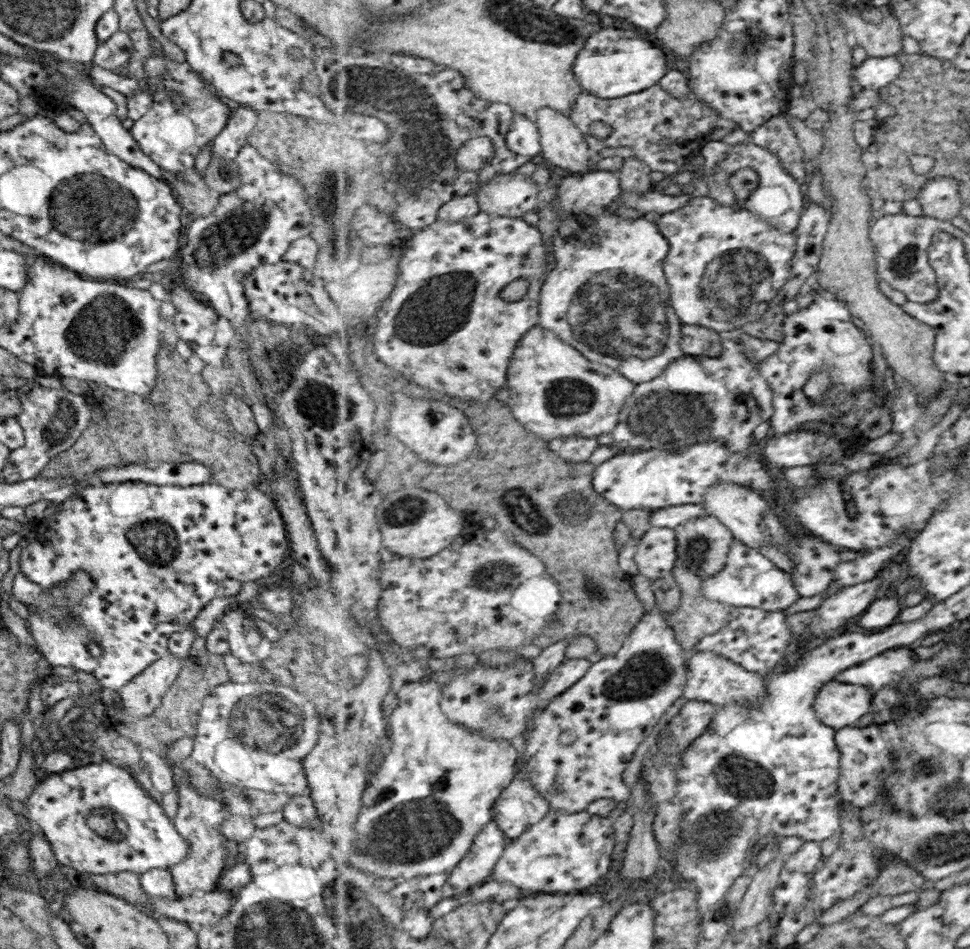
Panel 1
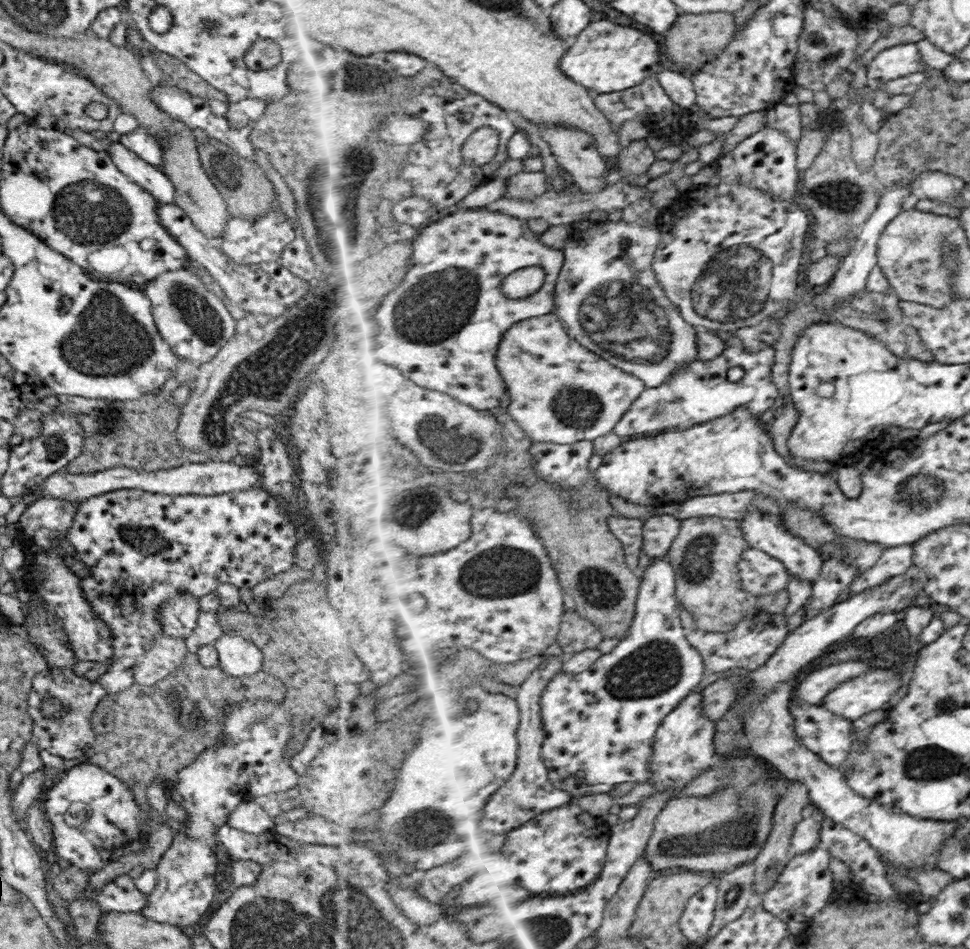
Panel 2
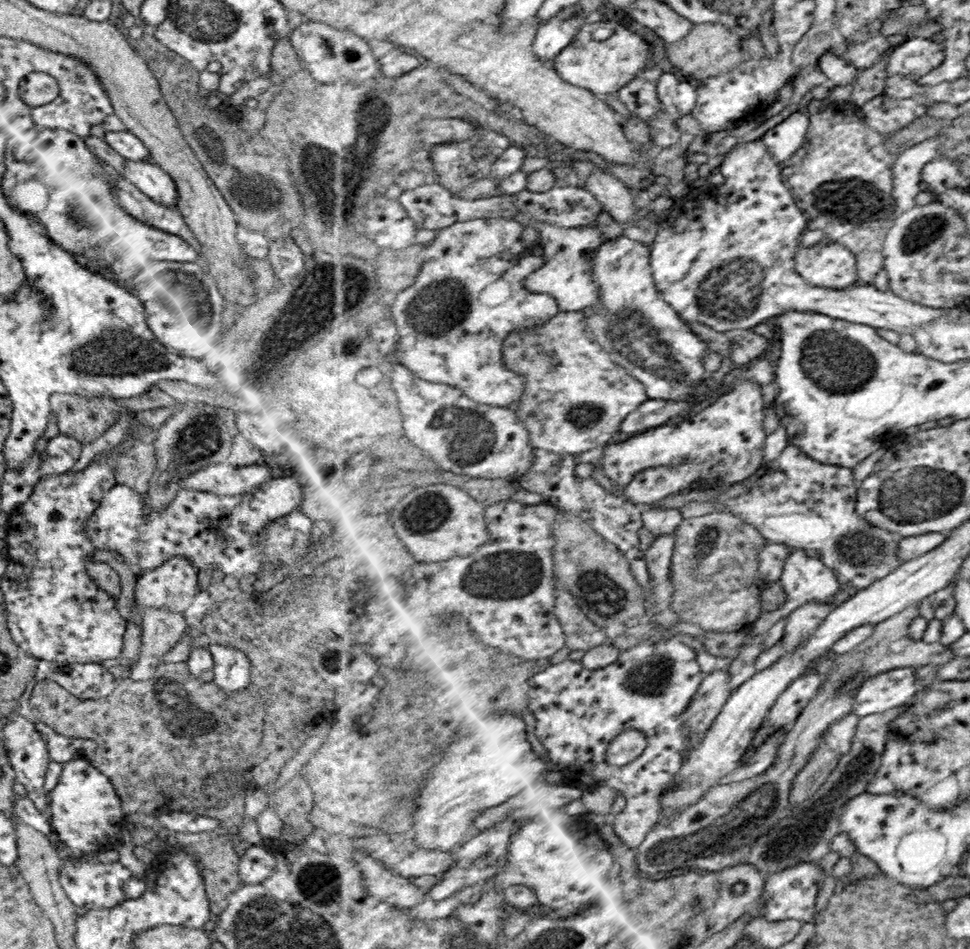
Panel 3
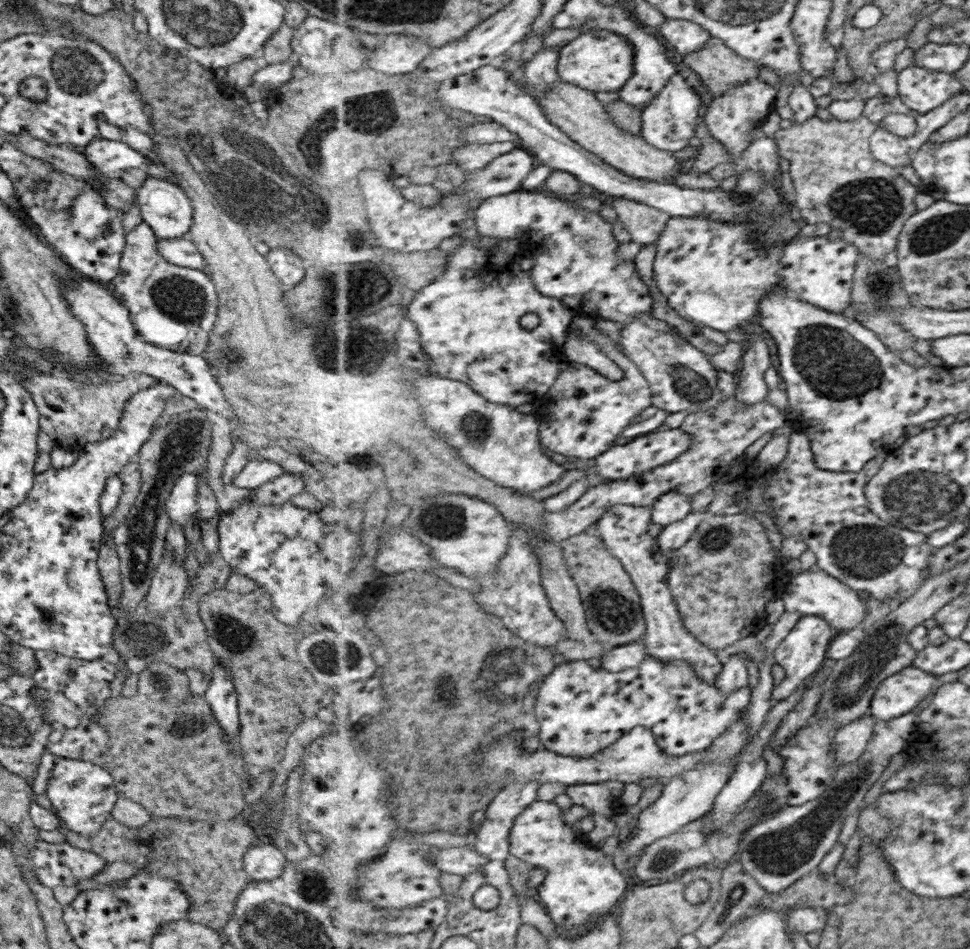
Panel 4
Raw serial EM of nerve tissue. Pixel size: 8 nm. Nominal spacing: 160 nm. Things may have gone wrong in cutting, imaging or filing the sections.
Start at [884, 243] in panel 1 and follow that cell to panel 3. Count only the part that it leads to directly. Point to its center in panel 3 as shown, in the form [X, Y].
[931, 259]

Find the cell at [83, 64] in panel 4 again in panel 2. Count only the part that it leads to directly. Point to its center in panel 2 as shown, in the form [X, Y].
[54, 99]

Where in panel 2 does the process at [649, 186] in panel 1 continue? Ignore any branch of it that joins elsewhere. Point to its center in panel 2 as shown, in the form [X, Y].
[637, 159]

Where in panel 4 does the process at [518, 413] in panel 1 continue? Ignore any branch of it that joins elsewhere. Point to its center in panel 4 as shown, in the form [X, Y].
[586, 413]

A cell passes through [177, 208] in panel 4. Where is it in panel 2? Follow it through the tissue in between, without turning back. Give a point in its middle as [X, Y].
[146, 176]

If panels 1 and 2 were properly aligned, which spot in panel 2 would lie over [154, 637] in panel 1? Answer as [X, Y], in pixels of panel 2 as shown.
[155, 641]

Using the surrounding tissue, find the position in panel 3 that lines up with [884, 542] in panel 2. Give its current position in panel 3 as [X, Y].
[883, 543]

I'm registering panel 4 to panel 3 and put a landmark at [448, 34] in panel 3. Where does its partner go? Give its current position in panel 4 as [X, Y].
[450, 37]

